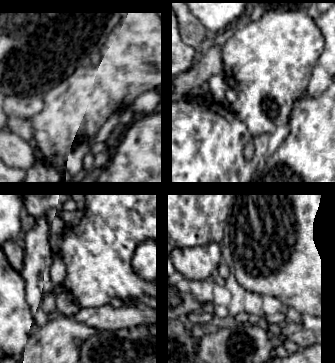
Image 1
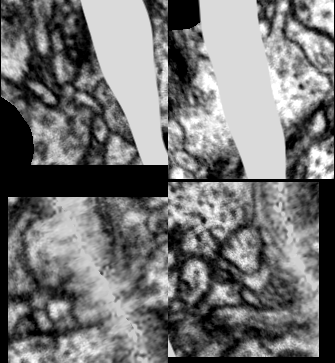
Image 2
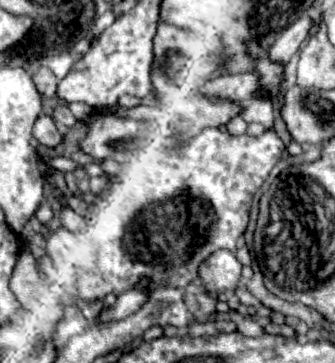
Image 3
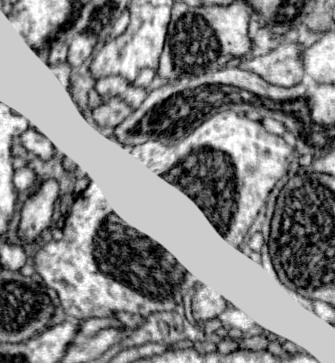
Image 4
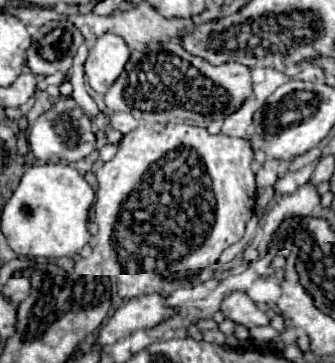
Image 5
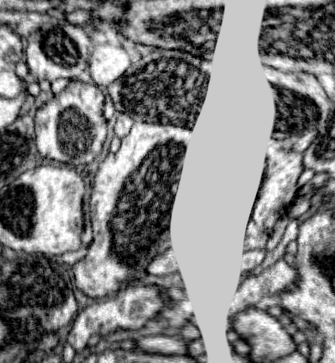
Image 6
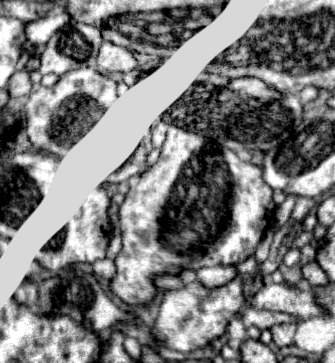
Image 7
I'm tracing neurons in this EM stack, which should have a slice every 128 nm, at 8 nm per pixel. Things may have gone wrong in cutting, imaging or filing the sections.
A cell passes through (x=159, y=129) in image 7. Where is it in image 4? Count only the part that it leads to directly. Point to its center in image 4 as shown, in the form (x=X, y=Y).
(x=109, y=116)

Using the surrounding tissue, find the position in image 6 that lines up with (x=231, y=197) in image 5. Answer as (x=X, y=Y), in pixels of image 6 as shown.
(x=275, y=198)

